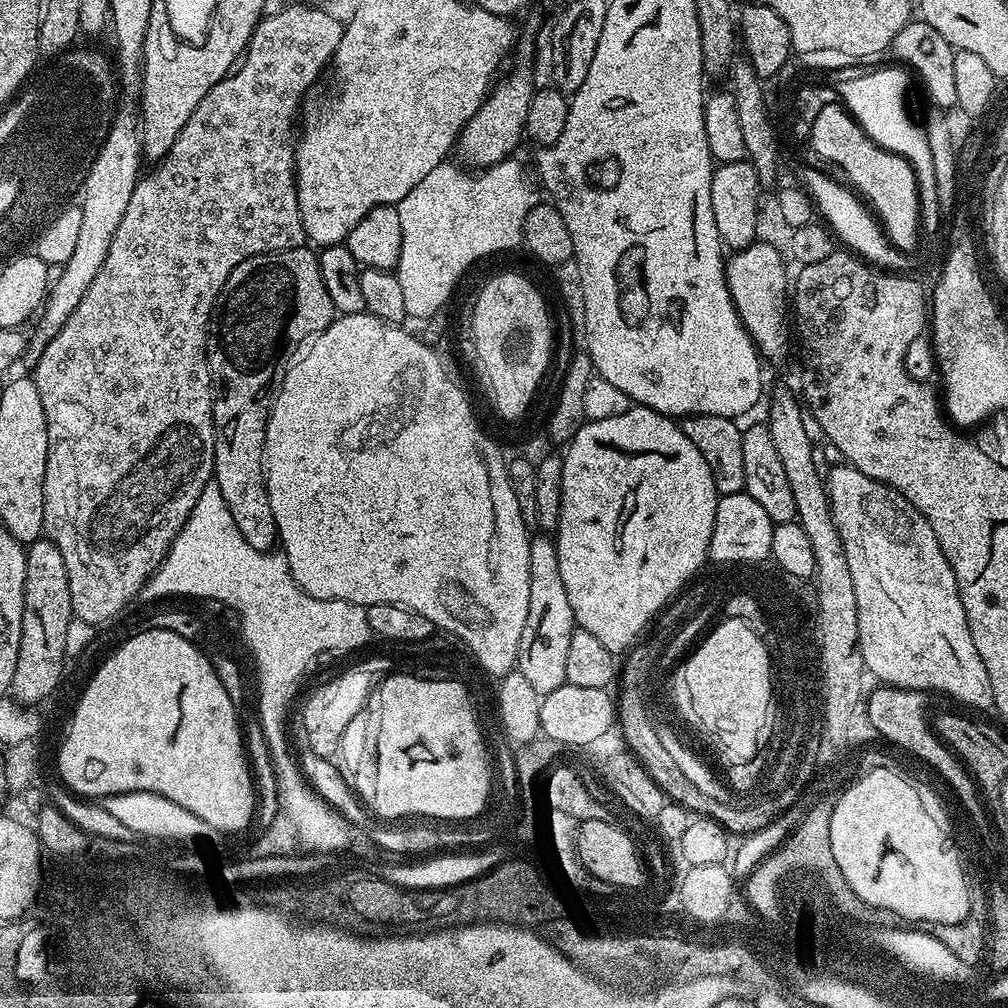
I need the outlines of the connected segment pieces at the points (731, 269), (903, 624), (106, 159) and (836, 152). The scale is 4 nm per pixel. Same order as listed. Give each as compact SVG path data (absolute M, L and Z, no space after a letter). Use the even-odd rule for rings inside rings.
M757 242L733 251L727 257L724 273L736 312L761 357L765 361L782 359L788 352L788 332L790 336L789 325L784 325L784 315L790 312L790 272L788 276L779 250L772 244Z
M840 462L837 468L827 469L826 487L828 501L832 507L832 517L838 526L838 534L842 538L842 546L846 554L846 566L850 566L850 574L854 578L854 598L858 606L858 656L863 660L864 667L869 673L877 676L879 683L893 688L911 688L913 692L929 694L928 692L945 692L972 708L993 707L992 687L990 686L990 674L986 674L986 666L982 666L982 657L978 649L974 647L974 638L970 638L970 626L966 622L966 610L962 610L962 598L958 594L958 582L954 578L954 570L950 570L950 562L946 562L946 554L942 554L942 546L926 518L913 508L902 493L862 474L862 470L852 467L847 462Z
M124 100L115 109L108 132L104 135L96 156L91 157L88 172L79 197L78 206L82 210L82 226L78 229L78 243L74 245L74 254L59 269L60 277L51 281L47 297L39 313L40 325L36 333L31 333L26 356L29 361L36 361L42 350L52 341L54 334L62 330L66 318L74 314L78 302L82 302L82 294L90 290L90 282L94 282L94 274L102 270L102 262L106 262L106 250L110 250L110 242L114 238L114 230L118 230L118 222L122 222L122 214L126 214L126 205L130 203L130 194L134 194L136 181L142 175L142 149L140 146L140 118L135 103Z
M839 103L825 106L810 125L812 131L812 148L824 160L833 164L833 169L841 168L843 179L857 189L874 204L882 222L886 222L902 245L905 254L922 240L920 231L920 195L916 189L916 172L912 165L899 156L897 152L889 152L881 148L866 135L860 123L852 113Z

